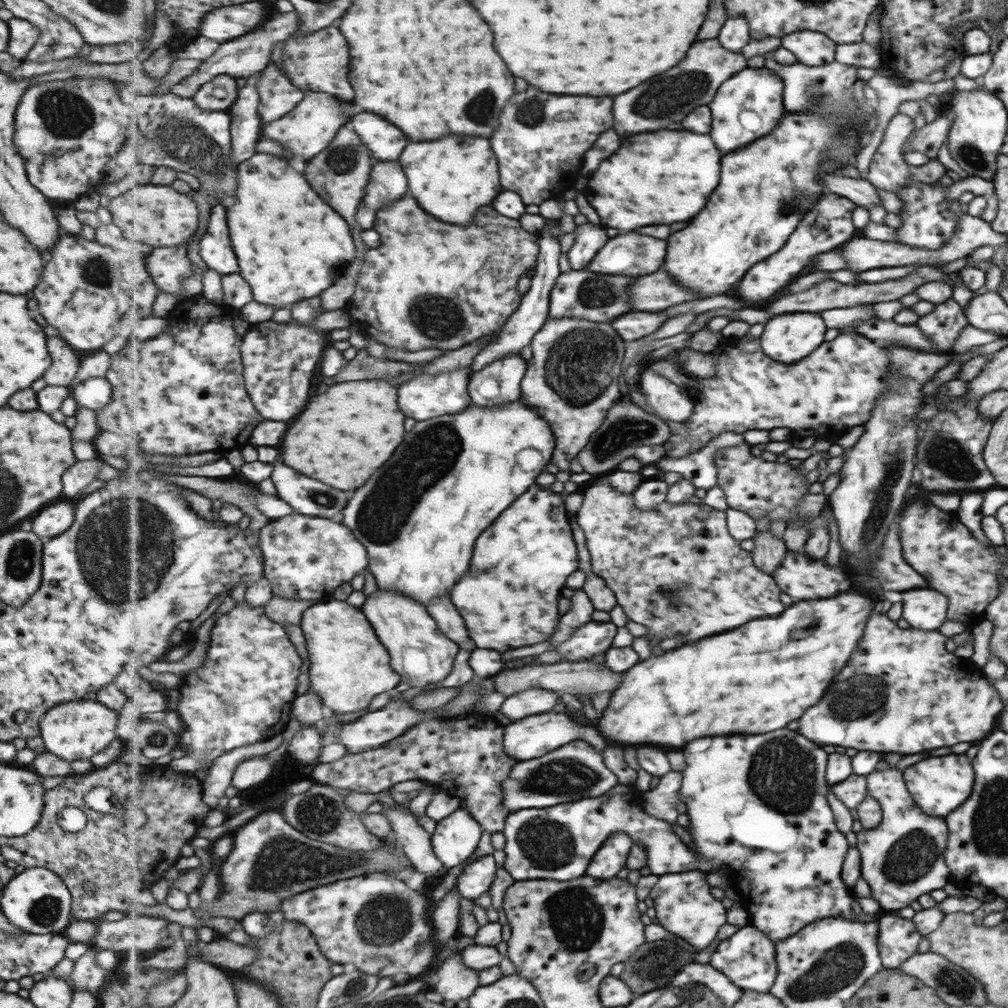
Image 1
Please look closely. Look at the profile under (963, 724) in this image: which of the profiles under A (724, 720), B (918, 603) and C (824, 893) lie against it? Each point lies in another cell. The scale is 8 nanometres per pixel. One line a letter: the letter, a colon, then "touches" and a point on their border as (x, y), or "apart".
A: touches (835, 675)
B: touches (923, 629)
C: touches (807, 738)

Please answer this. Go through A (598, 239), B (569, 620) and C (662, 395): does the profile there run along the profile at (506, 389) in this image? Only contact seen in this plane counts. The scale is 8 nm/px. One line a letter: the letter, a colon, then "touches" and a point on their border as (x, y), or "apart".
A: apart
B: apart
C: apart

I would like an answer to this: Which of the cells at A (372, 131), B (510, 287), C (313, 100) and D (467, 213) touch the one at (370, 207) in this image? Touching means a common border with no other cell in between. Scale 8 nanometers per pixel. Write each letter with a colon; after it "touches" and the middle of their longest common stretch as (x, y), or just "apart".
A: touches (388, 161)
B: touches (385, 205)
C: apart
D: touches (406, 175)

